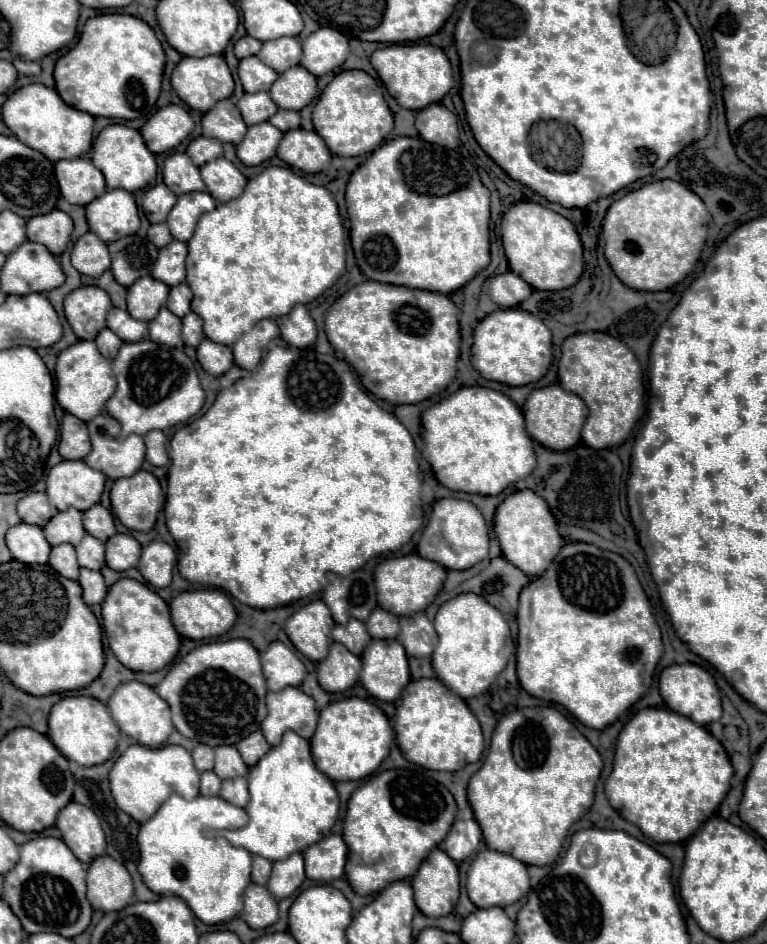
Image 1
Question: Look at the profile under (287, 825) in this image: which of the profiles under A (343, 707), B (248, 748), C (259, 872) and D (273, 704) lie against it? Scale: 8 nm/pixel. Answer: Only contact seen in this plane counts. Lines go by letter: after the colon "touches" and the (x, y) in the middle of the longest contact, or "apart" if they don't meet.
A: touches (316, 766)
B: touches (261, 757)
C: touches (263, 857)
D: touches (292, 731)

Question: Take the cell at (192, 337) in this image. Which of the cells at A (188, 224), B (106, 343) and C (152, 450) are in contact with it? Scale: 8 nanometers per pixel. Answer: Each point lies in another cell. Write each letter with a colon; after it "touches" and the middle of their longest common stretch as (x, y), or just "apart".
A: apart
B: apart
C: apart

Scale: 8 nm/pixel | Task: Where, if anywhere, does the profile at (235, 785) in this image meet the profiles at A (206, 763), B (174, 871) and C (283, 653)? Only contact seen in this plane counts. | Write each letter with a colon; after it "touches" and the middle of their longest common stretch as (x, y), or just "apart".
A: apart
B: touches (231, 803)
C: apart

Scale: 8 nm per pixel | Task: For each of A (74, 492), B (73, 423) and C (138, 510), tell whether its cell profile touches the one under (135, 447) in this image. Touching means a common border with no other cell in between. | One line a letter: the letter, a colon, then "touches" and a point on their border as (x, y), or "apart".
A: touches (94, 468)
B: touches (89, 440)
C: touches (127, 476)

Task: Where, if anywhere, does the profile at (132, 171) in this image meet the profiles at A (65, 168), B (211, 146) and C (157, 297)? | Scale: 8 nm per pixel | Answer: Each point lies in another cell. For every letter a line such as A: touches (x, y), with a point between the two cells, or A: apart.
A: touches (100, 171)
B: apart
C: apart

